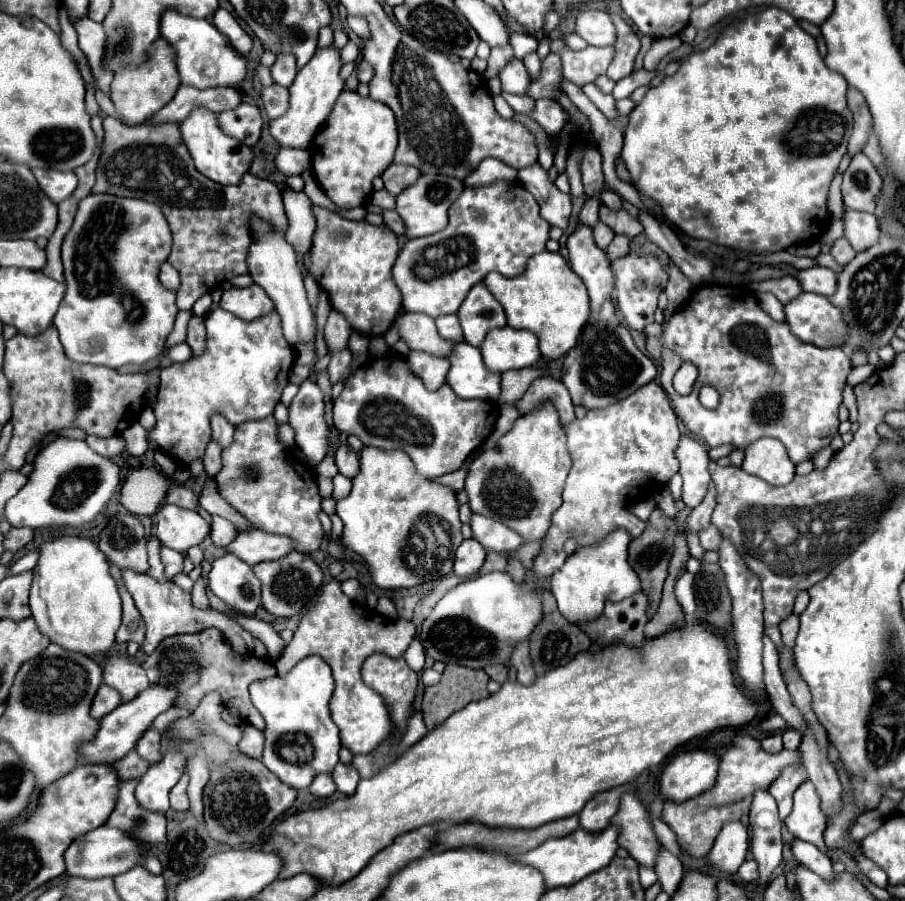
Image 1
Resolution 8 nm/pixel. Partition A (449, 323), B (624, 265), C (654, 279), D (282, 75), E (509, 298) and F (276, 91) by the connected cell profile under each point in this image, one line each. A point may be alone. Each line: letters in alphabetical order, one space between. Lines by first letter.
A
B C
D
E
F

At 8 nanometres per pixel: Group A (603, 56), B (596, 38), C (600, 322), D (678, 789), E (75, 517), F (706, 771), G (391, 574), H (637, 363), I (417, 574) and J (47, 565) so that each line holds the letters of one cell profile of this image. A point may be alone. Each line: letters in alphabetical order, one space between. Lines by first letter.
A
B
C H
D F
E
G I
J

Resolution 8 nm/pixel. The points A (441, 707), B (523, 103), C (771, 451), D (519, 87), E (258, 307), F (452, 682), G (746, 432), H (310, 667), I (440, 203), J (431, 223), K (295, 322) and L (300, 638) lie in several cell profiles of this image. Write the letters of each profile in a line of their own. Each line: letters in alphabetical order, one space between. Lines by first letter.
A F
B
C
D
E
G
H
I J
K
L

